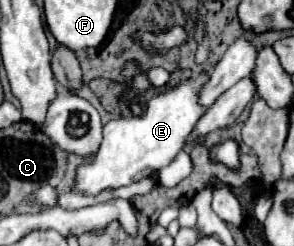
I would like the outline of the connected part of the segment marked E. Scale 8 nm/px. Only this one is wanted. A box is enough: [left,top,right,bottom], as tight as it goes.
[73,74,209,194]

